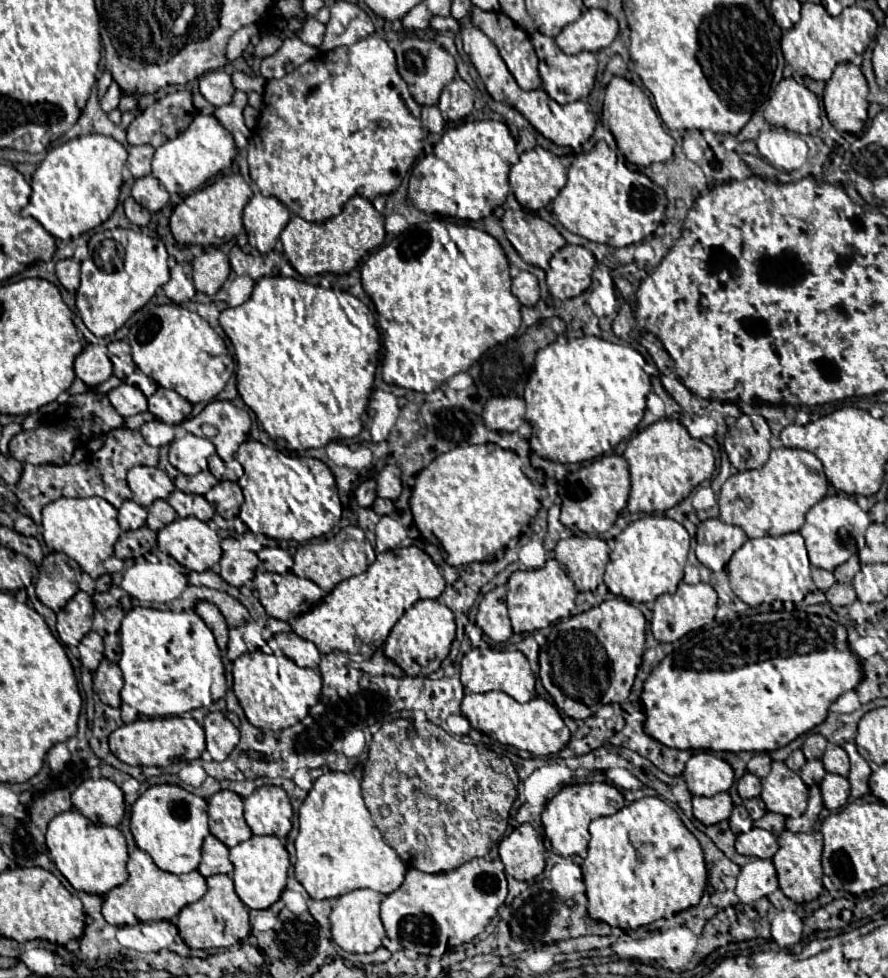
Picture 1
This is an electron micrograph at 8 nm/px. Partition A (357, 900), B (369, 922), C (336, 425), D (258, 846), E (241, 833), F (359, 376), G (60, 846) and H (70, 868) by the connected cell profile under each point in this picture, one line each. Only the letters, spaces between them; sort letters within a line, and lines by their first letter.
A B
C F
D
E
G H

